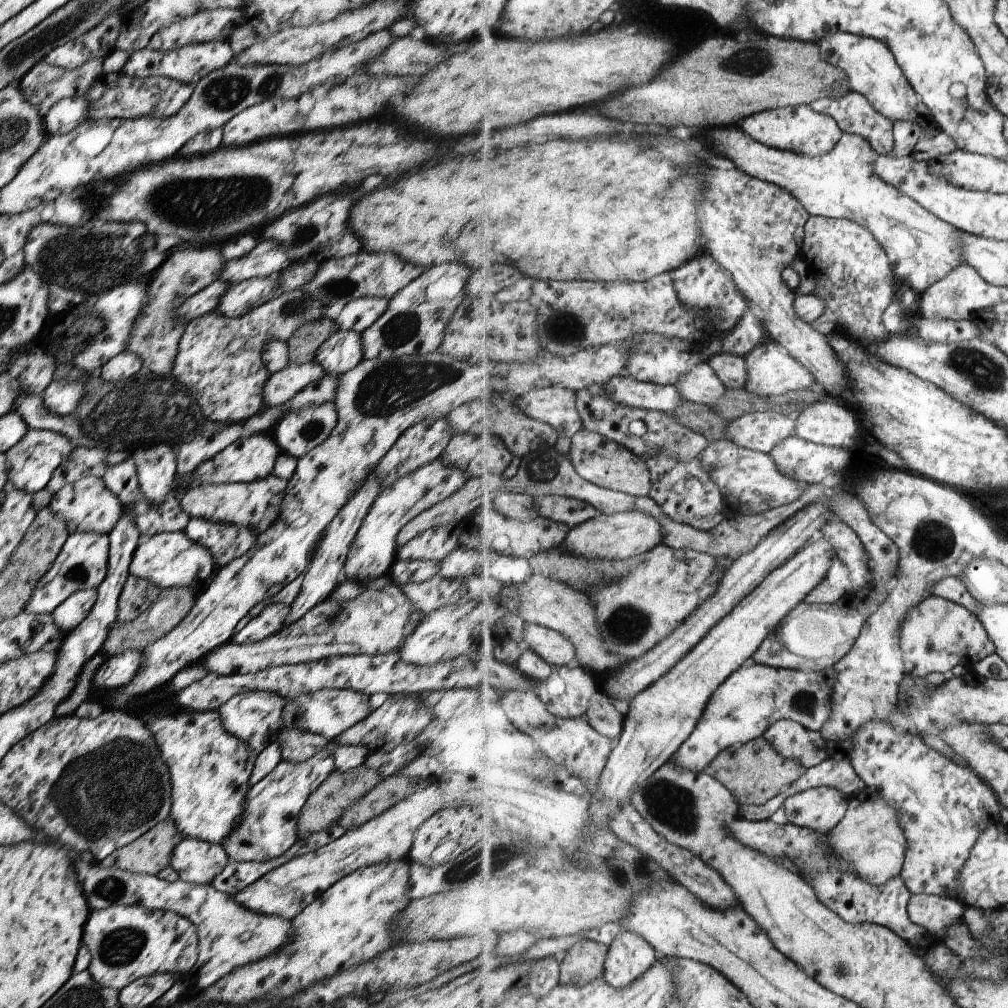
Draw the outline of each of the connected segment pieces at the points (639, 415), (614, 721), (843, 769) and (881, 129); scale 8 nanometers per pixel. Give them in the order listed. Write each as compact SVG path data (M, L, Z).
M591 385L587 389L576 391L576 407L588 431L595 431L627 448L631 448L639 456L647 456L655 452L655 444L667 446L669 456L679 464L690 463L707 448L708 441L697 431L690 430L675 422L673 416L651 409L636 409L616 403L609 395L604 385Z
M602 693L596 695L589 707L587 716L591 726L616 743L624 729L624 718L613 706L611 700Z
M829 756L824 763L806 770L797 782L783 790L783 794L788 798L807 789L820 786L835 787L850 796L868 790L867 783L856 773L850 762L837 761Z
M851 91L842 99L818 98L810 106L836 118L845 133L866 138L879 155L888 155L894 149L895 122L875 110L864 94Z

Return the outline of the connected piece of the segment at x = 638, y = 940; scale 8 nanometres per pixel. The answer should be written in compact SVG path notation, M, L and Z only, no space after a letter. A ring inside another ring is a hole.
M623 930L608 945L604 977L614 987L630 985L659 958L656 948L632 930Z

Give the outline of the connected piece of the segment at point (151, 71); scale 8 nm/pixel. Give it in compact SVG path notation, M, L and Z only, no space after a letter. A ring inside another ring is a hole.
M227 40L185 45L181 48L161 52L145 47L129 54L120 72L130 77L167 77L183 84L195 84L202 76L224 67L234 56Z

